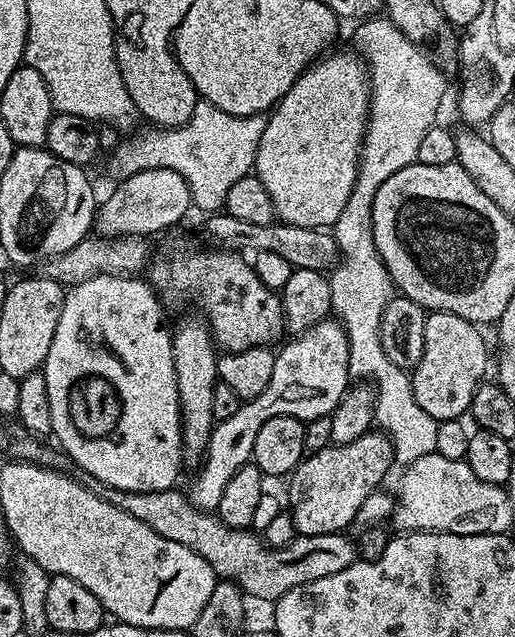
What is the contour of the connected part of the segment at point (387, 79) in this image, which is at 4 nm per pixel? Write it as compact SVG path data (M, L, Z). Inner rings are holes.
M372 16L367 20L361 21L360 26L356 30L356 46L355 49L358 51L361 58L364 60L365 66L368 68L368 76L370 79L370 101L368 103L368 129L364 131L364 144L360 147L360 167L356 173L356 179L354 180L354 188L350 192L350 200L346 200L346 208L342 208L342 213L338 215L338 220L330 228L330 233L336 239L336 249L339 254L338 265L331 271L330 281L332 283L332 309L335 317L338 319L341 326L344 327L346 336L348 337L348 343L350 344L350 368L348 369L349 375L356 380L367 380L374 387L374 407L376 406L376 422L375 425L379 427L383 433L388 435L388 439L392 442L392 456L397 463L407 464L414 460L422 460L422 456L427 454L437 453L438 447L436 446L440 442L440 430L441 427L437 422L432 419L431 416L418 404L418 400L414 398L414 388L412 387L412 379L409 371L398 368L390 360L390 356L386 356L386 352L382 350L382 336L380 335L380 317L382 312L386 308L388 301L394 297L394 287L392 285L392 278L386 272L386 268L382 264L382 260L378 257L378 248L374 244L374 232L372 231L372 205L374 204L374 196L378 192L378 188L382 188L382 184L386 184L386 180L390 180L390 176L394 176L394 172L398 172L402 168L412 165L416 161L418 156L418 148L420 147L421 141L425 138L426 132L430 132L432 126L437 125L438 119L436 118L440 114L440 105L444 102L444 78L446 78L445 71L441 70L436 65L435 61L430 57L429 51L425 47L417 46L415 42L411 42L407 36L402 33L398 27L391 22L386 16Z

